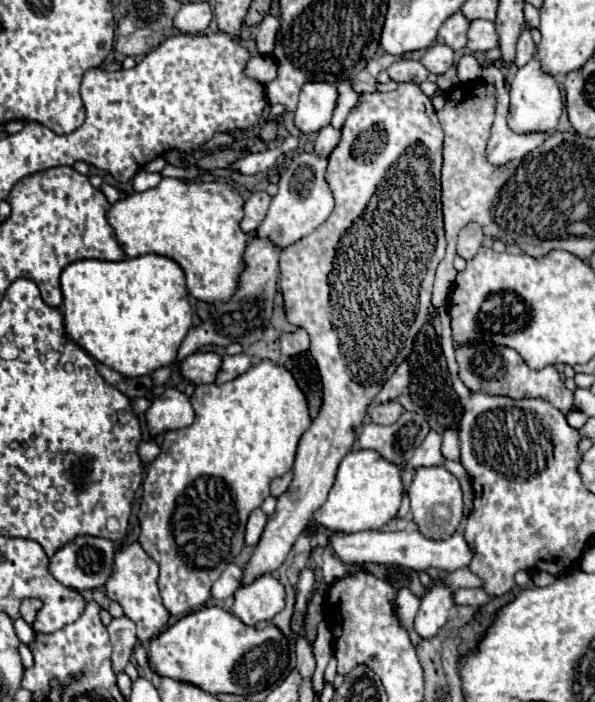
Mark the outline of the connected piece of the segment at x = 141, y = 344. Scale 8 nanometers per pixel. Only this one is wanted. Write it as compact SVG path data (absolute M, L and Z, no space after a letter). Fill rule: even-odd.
M141 255L135 259L121 261L99 261L83 259L67 265L61 273L63 305L67 335L83 347L91 357L103 365L119 371L125 377L149 375L159 367L169 367L177 359L177 349L191 327L191 305L187 301L185 273L181 267L161 255Z

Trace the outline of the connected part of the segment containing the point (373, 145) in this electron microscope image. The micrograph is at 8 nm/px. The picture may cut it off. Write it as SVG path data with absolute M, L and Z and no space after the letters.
M399 83L399 87L395 91L389 93L363 93L359 95L359 105L355 105L355 109L351 109L351 113L347 115L347 121L343 125L343 135L339 145L333 149L333 153L329 155L329 165L327 165L327 185L333 191L333 199L335 199L335 207L333 213L329 215L329 219L317 227L311 235L307 235L305 239L297 241L295 245L287 247L281 251L281 259L279 259L279 269L281 269L281 293L285 297L285 313L289 315L287 321L293 323L295 327L303 327L307 329L309 337L311 337L311 347L309 353L313 355L313 359L317 361L317 369L321 375L321 383L323 383L323 405L317 413L317 417L313 419L313 425L303 433L301 441L299 441L299 449L297 449L297 457L295 457L295 467L293 467L293 481L289 485L289 489L277 499L277 509L275 513L269 517L265 531L259 539L259 543L255 545L247 567L243 569L243 581L241 585L249 585L255 579L259 579L265 573L275 571L277 567L281 567L281 563L285 561L287 553L291 551L293 543L297 541L297 537L303 533L303 529L307 527L311 515L315 509L319 509L325 499L327 493L335 481L335 473L337 467L341 463L341 459L351 451L353 441L355 441L355 429L363 425L365 419L365 409L367 405L375 399L375 395L381 391L383 383L393 375L393 371L397 369L399 363L403 363L407 359L407 355L411 353L415 335L419 333L419 329L423 327L423 323L427 321L427 311L431 307L431 287L433 287L433 277L435 277L435 269L439 265L439 261L445 255L445 231L443 231L443 215L441 215L441 145L443 145L443 129L437 121L437 113L433 109L431 97L427 97L421 87L417 83Z

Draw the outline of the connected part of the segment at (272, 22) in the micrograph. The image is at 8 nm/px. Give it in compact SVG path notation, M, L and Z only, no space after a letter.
M273 15L263 17L263 21L259 23L255 41L257 41L257 51L259 51L263 57L271 55L271 51L273 51L277 29L279 29L279 19L277 19L277 17L273 17Z

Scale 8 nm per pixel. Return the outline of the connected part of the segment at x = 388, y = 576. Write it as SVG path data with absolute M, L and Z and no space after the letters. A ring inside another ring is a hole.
M387 565L385 567L387 573L381 571L383 579L387 583L391 583L395 589L401 589L401 587L409 587L415 595L423 595L423 585L419 583L419 577L413 569L403 569L399 565Z

